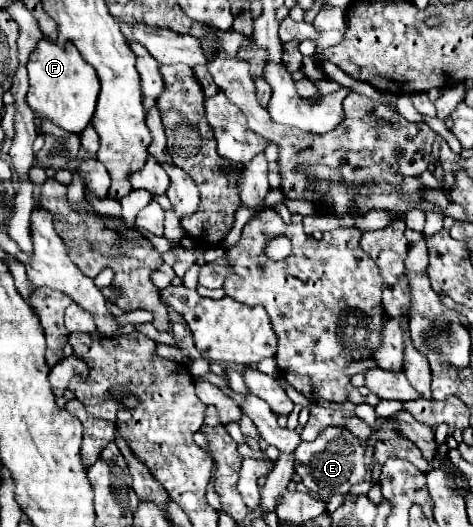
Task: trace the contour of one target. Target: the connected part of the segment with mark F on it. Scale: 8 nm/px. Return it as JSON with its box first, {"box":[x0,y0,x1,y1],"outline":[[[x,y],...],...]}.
{"box":[25,39,99,135],"outline":[[[47,39],[39,41],[39,47],[33,51],[25,67],[29,75],[27,105],[41,117],[53,121],[63,131],[81,135],[81,131],[91,123],[97,107],[99,79],[95,69],[79,55],[71,43],[59,47]]]}

